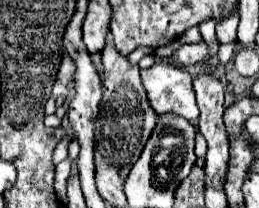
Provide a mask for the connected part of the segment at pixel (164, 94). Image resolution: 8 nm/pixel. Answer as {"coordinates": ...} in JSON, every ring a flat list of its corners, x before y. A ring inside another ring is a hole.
{"coordinates":[[160,62,146,70,140,70,140,76,156,114,176,112,190,122,198,118,192,76,184,68,170,62]]}

